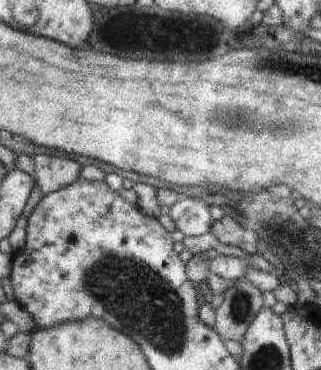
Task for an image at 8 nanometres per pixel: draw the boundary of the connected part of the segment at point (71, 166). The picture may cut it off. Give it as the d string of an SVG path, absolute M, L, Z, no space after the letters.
M43 153L32 157L32 160L36 169L36 183L43 196L71 185L80 177L82 165L69 158Z

